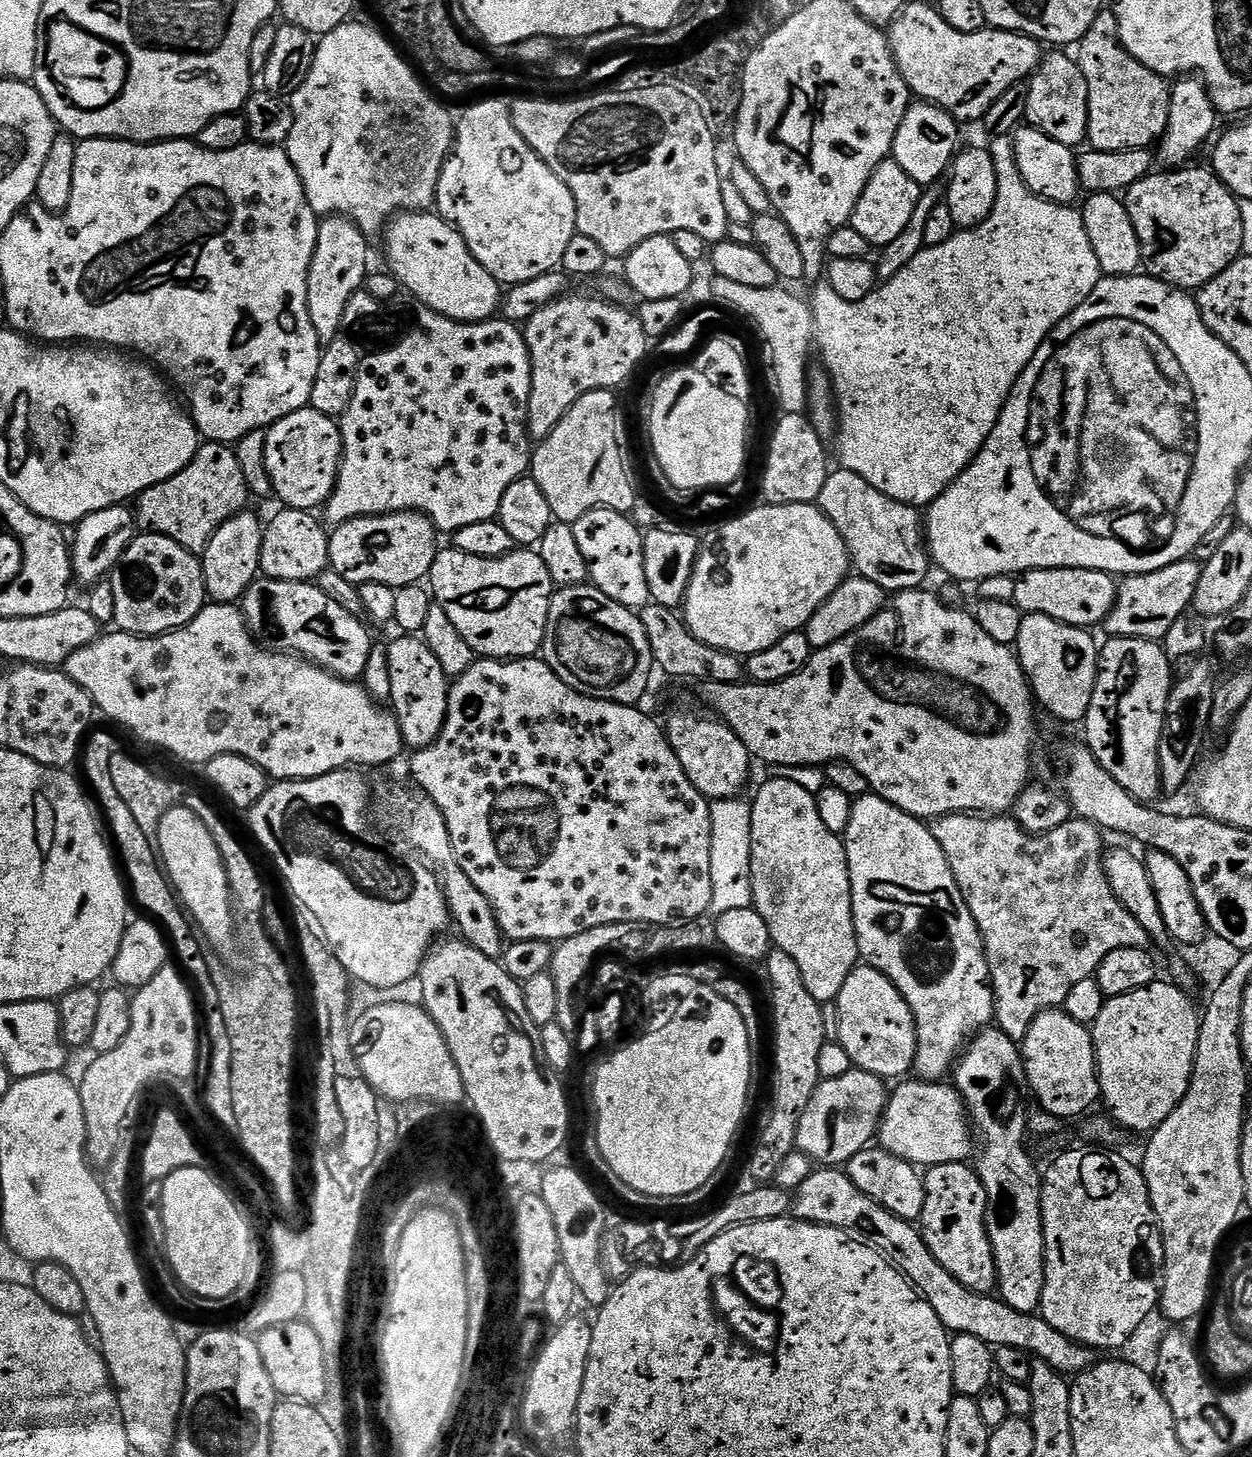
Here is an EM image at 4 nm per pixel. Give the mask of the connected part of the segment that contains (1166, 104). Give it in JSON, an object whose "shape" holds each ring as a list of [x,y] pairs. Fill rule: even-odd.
{"shape":[[[1102,10],[1090,30],[1080,39],[1078,63],[1088,87],[1087,143],[1098,151],[1151,149],[1163,136],[1168,125],[1172,94],[1170,84],[1154,70],[1142,66],[1122,46],[1116,16]]]}

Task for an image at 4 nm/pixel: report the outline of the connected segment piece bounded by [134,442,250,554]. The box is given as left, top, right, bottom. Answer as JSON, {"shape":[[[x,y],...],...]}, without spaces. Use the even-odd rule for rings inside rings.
{"shape":[[[204,442],[196,451],[195,458],[178,474],[174,474],[174,478],[166,478],[166,482],[158,482],[135,497],[134,511],[137,525],[145,533],[165,536],[174,542],[178,542],[178,546],[182,546],[188,552],[203,554],[212,535],[231,516],[236,516],[245,511],[247,504],[244,503],[247,500],[250,500],[250,493],[246,486],[246,478],[242,478],[242,466],[238,466],[235,451],[227,444]]]}

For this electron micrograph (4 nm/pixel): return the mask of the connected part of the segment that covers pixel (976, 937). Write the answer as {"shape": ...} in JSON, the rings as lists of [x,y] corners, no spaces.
{"shape":[[[869,794],[852,801],[850,826],[842,833],[852,891],[854,930],[858,938],[860,959],[867,967],[878,970],[898,986],[906,998],[916,1023],[915,1075],[921,1080],[940,1082],[953,1071],[966,1041],[989,1027],[996,1015],[992,993],[992,975],[984,953],[984,939],[974,922],[974,914],[958,890],[950,862],[934,842],[931,827],[925,821],[898,810],[882,797]]]}

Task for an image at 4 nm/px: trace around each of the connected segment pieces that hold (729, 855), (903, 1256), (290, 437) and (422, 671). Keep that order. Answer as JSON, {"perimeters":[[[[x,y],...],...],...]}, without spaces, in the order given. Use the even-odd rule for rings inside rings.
{"perimeters":[[[[747,799],[714,800],[710,804],[711,911],[716,916],[728,910],[752,907],[750,850],[752,849],[752,805]]],[[[820,1166],[813,1170],[810,1178],[806,1178],[794,1193],[791,1215],[807,1224],[821,1224],[849,1232],[876,1249],[916,1287],[926,1302],[930,1302],[931,1311],[949,1333],[958,1336],[971,1334],[973,1338],[982,1338],[982,1342],[992,1345],[993,1349],[1017,1348],[1031,1357],[1042,1359],[1061,1374],[1079,1374],[1097,1363],[1098,1356],[1093,1349],[1066,1338],[1066,1334],[1054,1330],[1043,1316],[1019,1312],[995,1295],[962,1286],[962,1282],[958,1282],[958,1278],[954,1278],[954,1274],[950,1274],[950,1270],[930,1254],[923,1232],[913,1221],[898,1218],[898,1214],[862,1194],[847,1171],[839,1167]]],[[[311,406],[298,410],[294,414],[290,414],[286,418],[282,418],[271,428],[267,429],[268,437],[266,438],[266,470],[270,474],[270,482],[272,483],[272,491],[275,499],[281,500],[281,505],[289,508],[302,508],[305,510],[316,510],[316,507],[327,505],[328,499],[332,497],[332,492],[336,489],[336,475],[340,473],[340,425],[333,417],[326,414],[318,414]]],[[[400,634],[397,637],[393,644],[387,645],[388,665],[390,666],[390,708],[400,727],[405,749],[425,748],[434,743],[438,734],[442,734],[442,726],[446,722],[446,710],[448,709],[450,677],[442,670],[438,658],[434,658],[430,646],[424,643],[423,639],[412,634]]]]}

